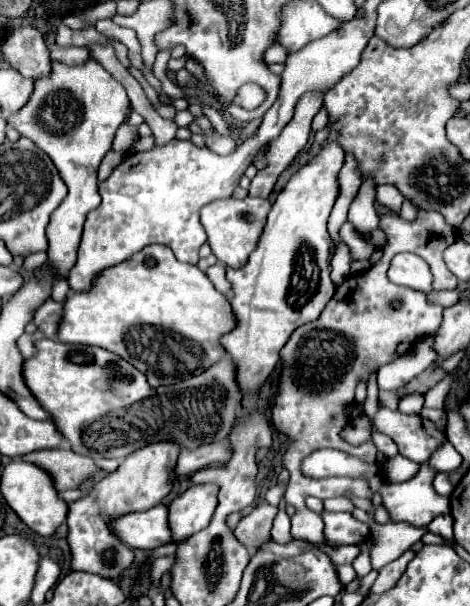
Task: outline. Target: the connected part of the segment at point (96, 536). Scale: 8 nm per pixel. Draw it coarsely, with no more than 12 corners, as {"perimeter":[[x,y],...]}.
{"perimeter":[[179,442],[129,454],[69,504],[73,570],[113,578],[133,562],[109,522],[161,504]]}

